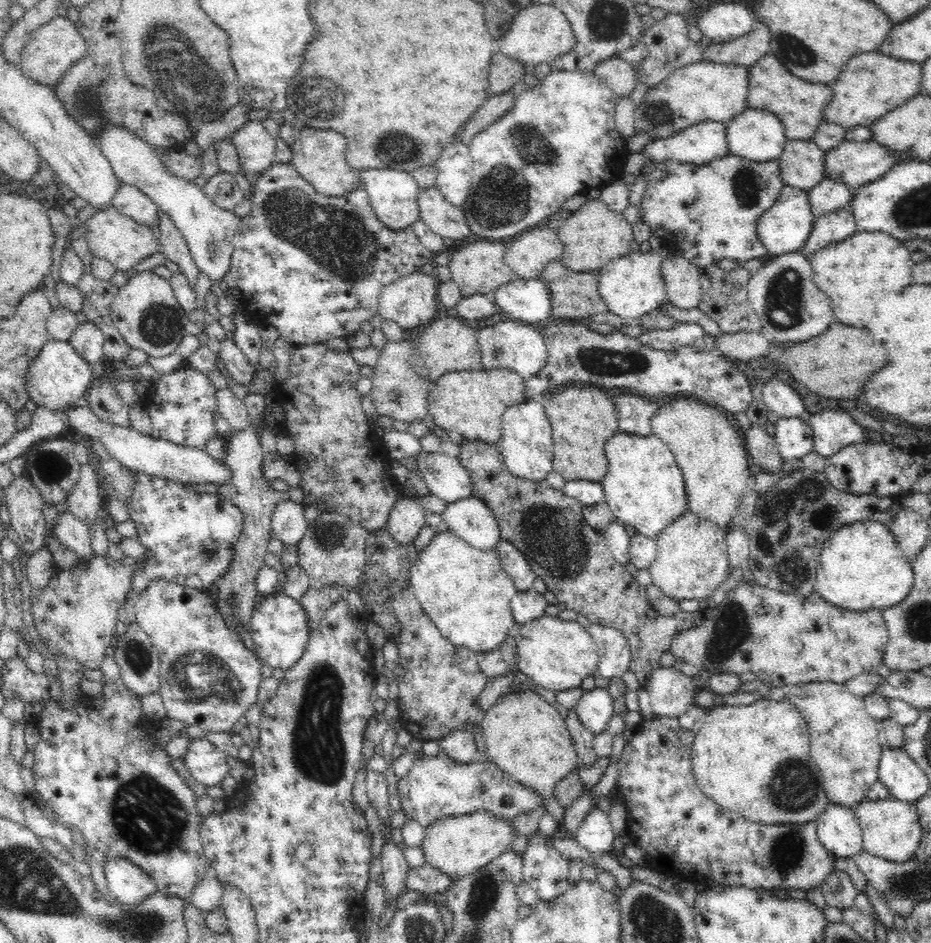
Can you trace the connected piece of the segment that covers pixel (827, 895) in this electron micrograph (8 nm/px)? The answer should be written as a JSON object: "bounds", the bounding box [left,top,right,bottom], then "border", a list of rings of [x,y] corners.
{"bounds":[819,869,857,910],"border":[[[833,869],[819,886],[826,905],[836,906],[840,910],[853,906],[857,895],[856,888],[845,871]]]}

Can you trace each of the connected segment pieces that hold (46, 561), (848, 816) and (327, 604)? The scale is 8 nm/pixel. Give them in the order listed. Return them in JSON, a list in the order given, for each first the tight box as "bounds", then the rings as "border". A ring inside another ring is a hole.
[{"bounds":[24,547,57,598],"border":[[[46,547],[29,554],[24,563],[26,564],[26,576],[32,587],[31,598],[34,598],[36,592],[42,592],[48,586],[57,565],[54,563],[52,553]]]},{"bounds":[814,802,863,858],"border":[[[829,802],[814,820],[822,845],[836,858],[855,857],[863,851],[863,834],[853,807]]]},{"bounds":[299,586,346,632],"border":[[[326,586],[322,589],[309,590],[300,598],[299,603],[305,608],[308,617],[310,632],[318,628],[326,611],[333,605],[334,601],[345,598],[346,589],[338,586]]]}]

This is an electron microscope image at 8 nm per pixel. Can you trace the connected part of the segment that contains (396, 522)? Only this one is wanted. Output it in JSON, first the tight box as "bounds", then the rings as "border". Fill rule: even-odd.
{"bounds":[385,496,427,544],"border":[[[402,496],[395,500],[385,530],[388,530],[390,536],[400,544],[412,543],[420,530],[427,526],[426,514],[418,501]]]}

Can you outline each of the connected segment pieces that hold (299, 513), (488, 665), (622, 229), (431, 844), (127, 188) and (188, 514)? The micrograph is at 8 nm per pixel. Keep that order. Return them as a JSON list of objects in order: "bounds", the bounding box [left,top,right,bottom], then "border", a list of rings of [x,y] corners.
[{"bounds":[271,500,309,546],"border":[[[280,500],[277,505],[271,516],[271,535],[285,545],[297,546],[309,526],[304,518],[305,508],[292,500]]]},{"bounds":[477,635,517,679],"border":[[[508,635],[507,639],[490,652],[477,653],[478,664],[482,672],[491,679],[502,676],[515,669],[517,661],[517,644],[515,637]]]},{"bounds":[555,198,634,272],"border":[[[588,198],[555,231],[564,243],[562,256],[558,260],[572,272],[599,271],[611,260],[630,253],[629,248],[634,240],[631,224],[625,220],[623,213],[608,210],[599,198]]]},{"bounds":[421,810,518,879],"border":[[[480,810],[435,820],[425,828],[421,847],[428,865],[450,878],[459,879],[490,864],[491,860],[500,856],[506,849],[510,849],[512,841],[518,835],[515,832],[513,820],[498,818],[488,811]]]},{"bounds":[112,181,160,231],"border":[[[120,181],[118,192],[112,198],[112,206],[116,207],[120,214],[130,217],[134,222],[147,224],[150,230],[158,231],[158,212],[160,210],[157,204],[135,186]]]},{"bounds":[124,471,244,594],"border":[[[134,471],[134,492],[130,498],[126,498],[124,504],[128,511],[129,520],[134,523],[138,531],[137,539],[147,552],[144,558],[136,561],[134,567],[134,580],[131,589],[136,594],[141,594],[150,582],[166,580],[184,587],[194,588],[200,591],[210,590],[228,572],[228,566],[234,556],[234,548],[244,528],[244,515],[236,505],[220,494],[204,494],[194,492],[188,484],[159,478],[144,472]]]}]

